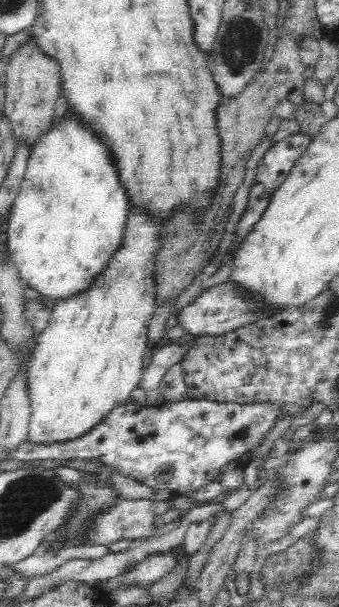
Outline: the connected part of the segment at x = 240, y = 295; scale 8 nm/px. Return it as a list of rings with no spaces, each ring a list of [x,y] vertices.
[[[228,280],[227,283],[211,287],[201,293],[195,301],[180,309],[177,314],[177,323],[185,329],[187,337],[220,336],[258,319],[268,318],[273,315],[271,311],[276,313],[278,310],[281,310],[281,313],[286,312],[282,307],[271,308],[261,295],[255,295],[239,283]]]

